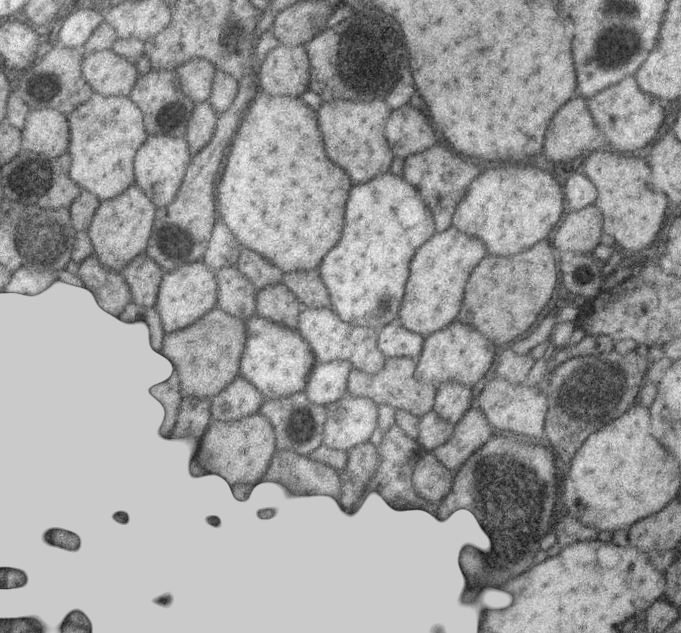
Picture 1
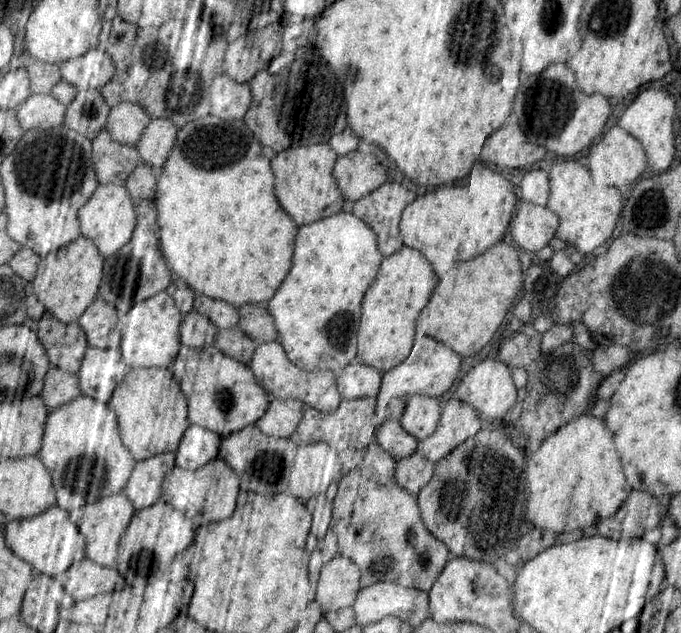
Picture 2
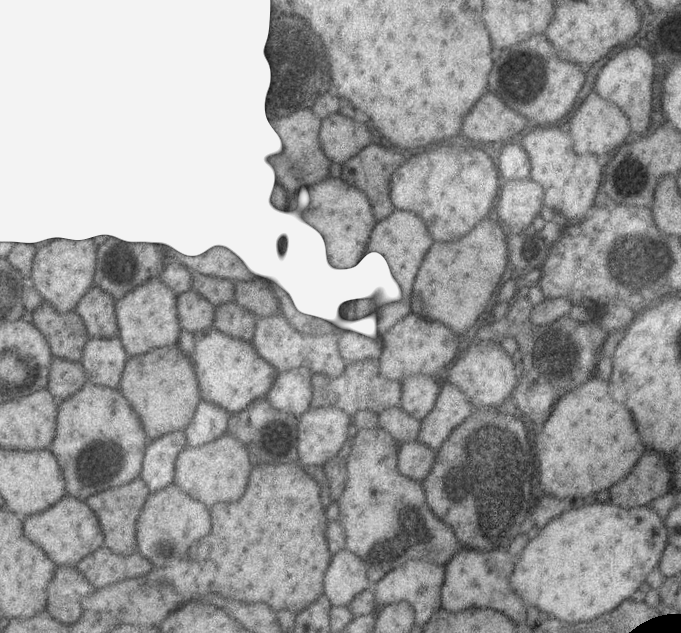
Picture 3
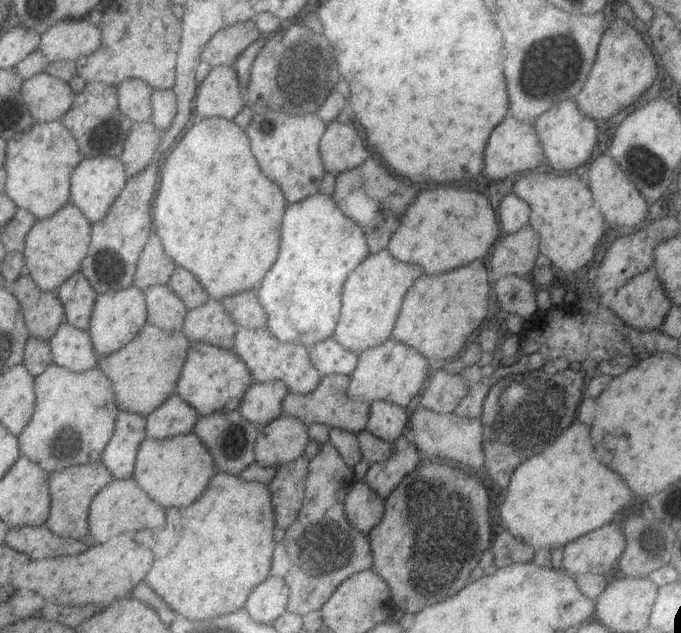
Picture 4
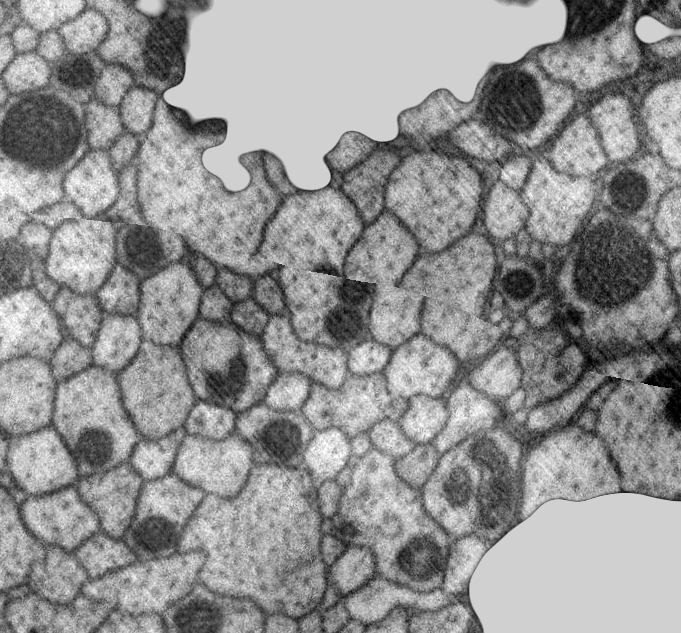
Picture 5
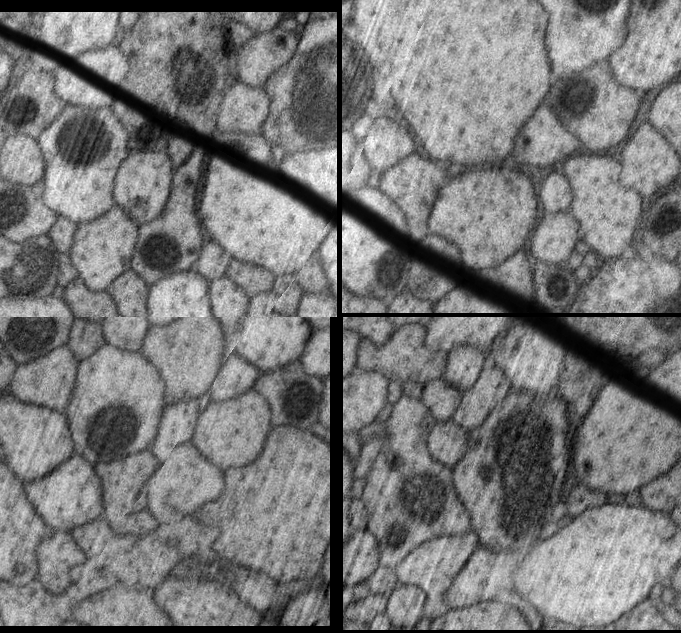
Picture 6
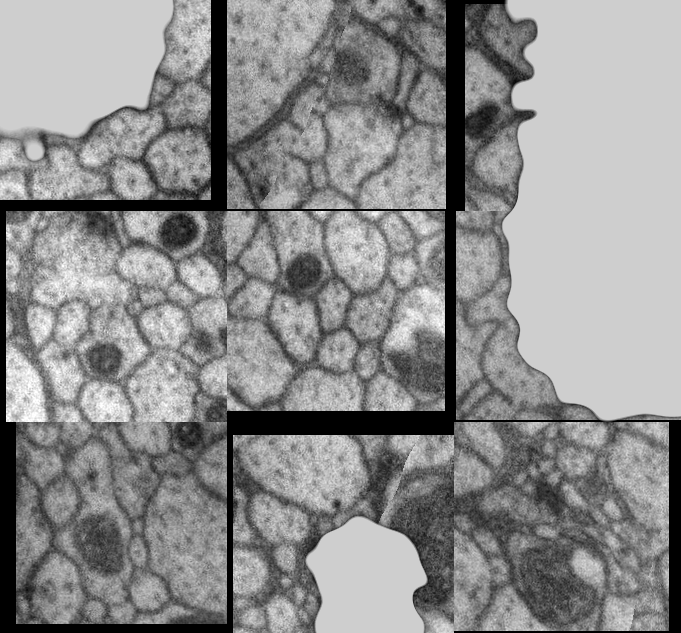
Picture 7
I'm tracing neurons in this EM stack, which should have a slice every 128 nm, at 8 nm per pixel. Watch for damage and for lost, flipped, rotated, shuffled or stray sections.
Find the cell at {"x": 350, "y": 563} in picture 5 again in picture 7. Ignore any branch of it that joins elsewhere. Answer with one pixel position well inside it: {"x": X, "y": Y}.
{"x": 149, "y": 592}

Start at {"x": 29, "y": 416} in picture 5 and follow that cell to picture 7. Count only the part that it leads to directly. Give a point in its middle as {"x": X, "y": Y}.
{"x": 388, "y": 405}

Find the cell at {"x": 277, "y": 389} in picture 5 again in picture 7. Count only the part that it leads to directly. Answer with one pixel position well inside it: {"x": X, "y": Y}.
{"x": 130, "y": 179}

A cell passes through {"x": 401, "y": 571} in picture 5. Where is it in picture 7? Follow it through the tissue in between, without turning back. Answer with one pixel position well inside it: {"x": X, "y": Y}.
{"x": 98, "y": 539}

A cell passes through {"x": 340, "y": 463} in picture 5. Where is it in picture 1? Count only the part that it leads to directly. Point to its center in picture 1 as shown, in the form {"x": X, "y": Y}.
{"x": 348, "y": 422}

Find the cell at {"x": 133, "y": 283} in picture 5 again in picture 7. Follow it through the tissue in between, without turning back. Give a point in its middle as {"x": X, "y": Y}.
{"x": 333, "y": 299}

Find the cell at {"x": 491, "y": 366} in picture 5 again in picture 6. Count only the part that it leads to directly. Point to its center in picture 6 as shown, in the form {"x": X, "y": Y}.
{"x": 533, "y": 356}

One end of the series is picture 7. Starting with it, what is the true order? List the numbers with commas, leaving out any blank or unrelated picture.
7, 4, 1, 6, 3, 2, 5

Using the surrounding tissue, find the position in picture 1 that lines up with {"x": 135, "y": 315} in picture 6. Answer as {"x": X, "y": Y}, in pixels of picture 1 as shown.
{"x": 145, "y": 297}

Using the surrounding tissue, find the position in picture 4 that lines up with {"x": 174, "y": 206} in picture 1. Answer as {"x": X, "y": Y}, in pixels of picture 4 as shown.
{"x": 106, "y": 226}

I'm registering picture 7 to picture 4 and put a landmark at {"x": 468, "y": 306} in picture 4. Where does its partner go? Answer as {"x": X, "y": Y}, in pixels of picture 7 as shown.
{"x": 630, "y": 478}

